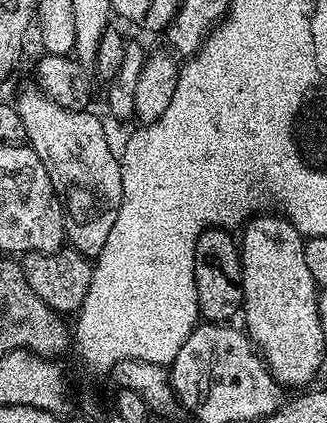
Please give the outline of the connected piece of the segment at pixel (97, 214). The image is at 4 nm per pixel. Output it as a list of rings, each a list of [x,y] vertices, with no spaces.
[[[34,85],[19,93],[16,106],[20,121],[26,130],[25,142],[36,153],[36,157],[40,157],[52,181],[54,192],[62,202],[62,216],[66,219],[66,238],[69,246],[87,257],[97,257],[104,249],[104,241],[108,241],[108,233],[112,233],[112,225],[116,221],[116,213],[120,213],[122,200],[122,165],[116,151],[110,148],[110,139],[106,136],[101,121],[90,109],[64,109]]]

